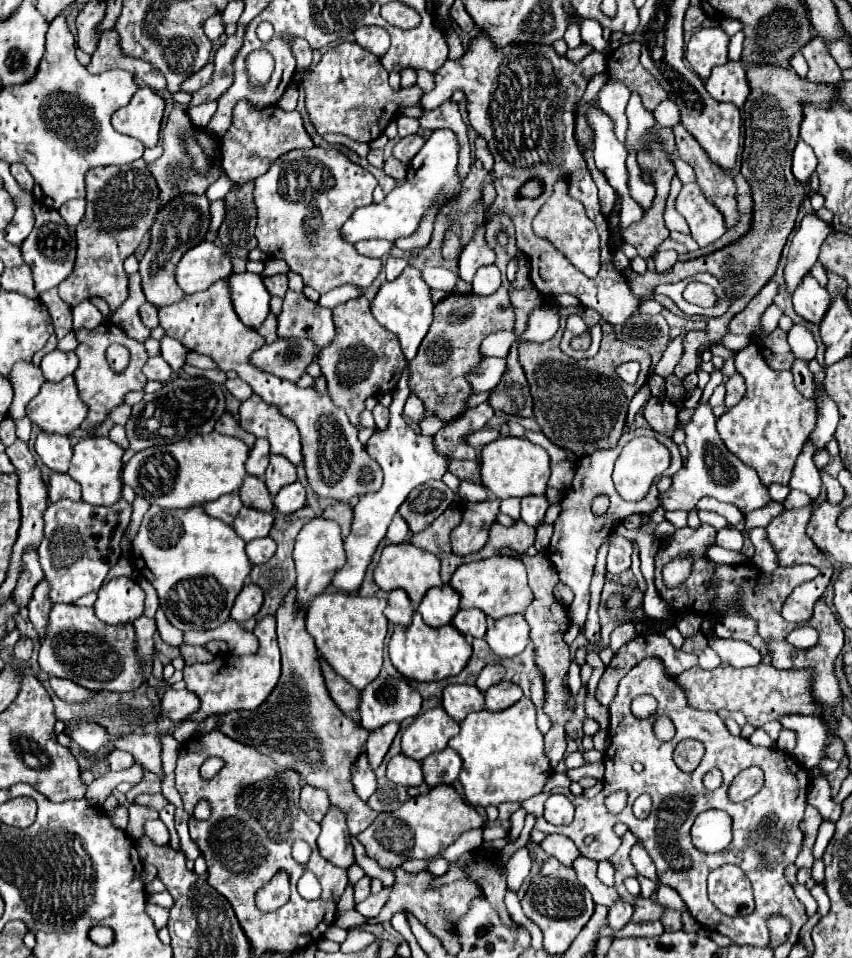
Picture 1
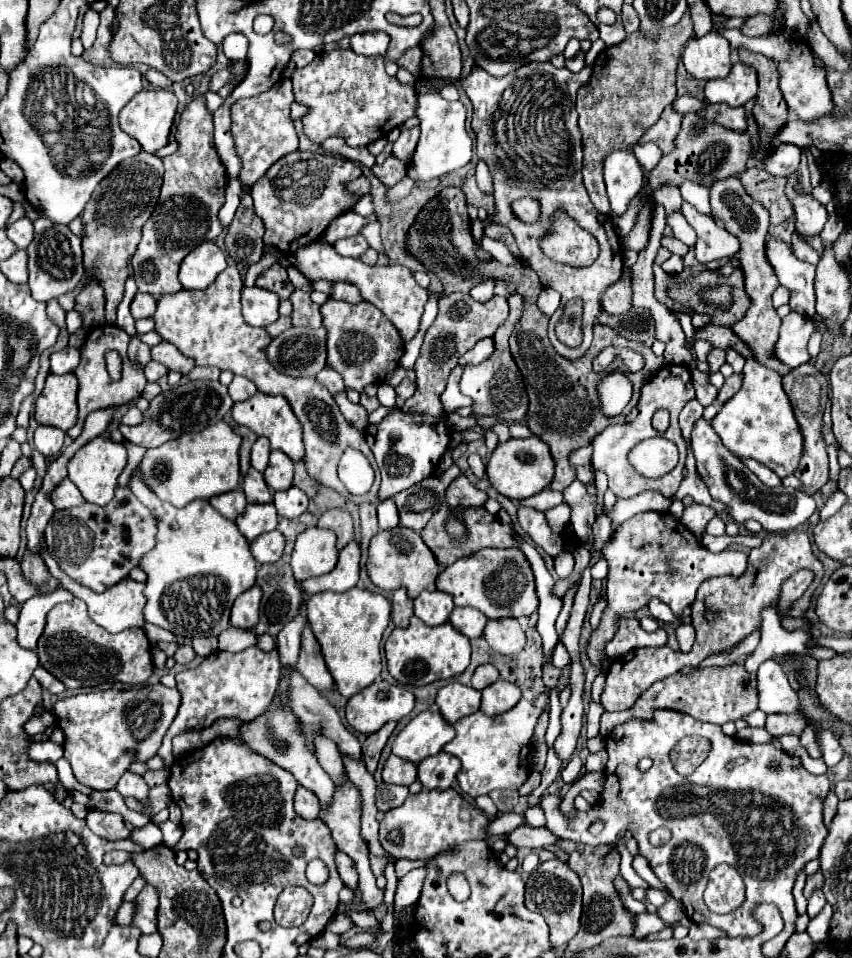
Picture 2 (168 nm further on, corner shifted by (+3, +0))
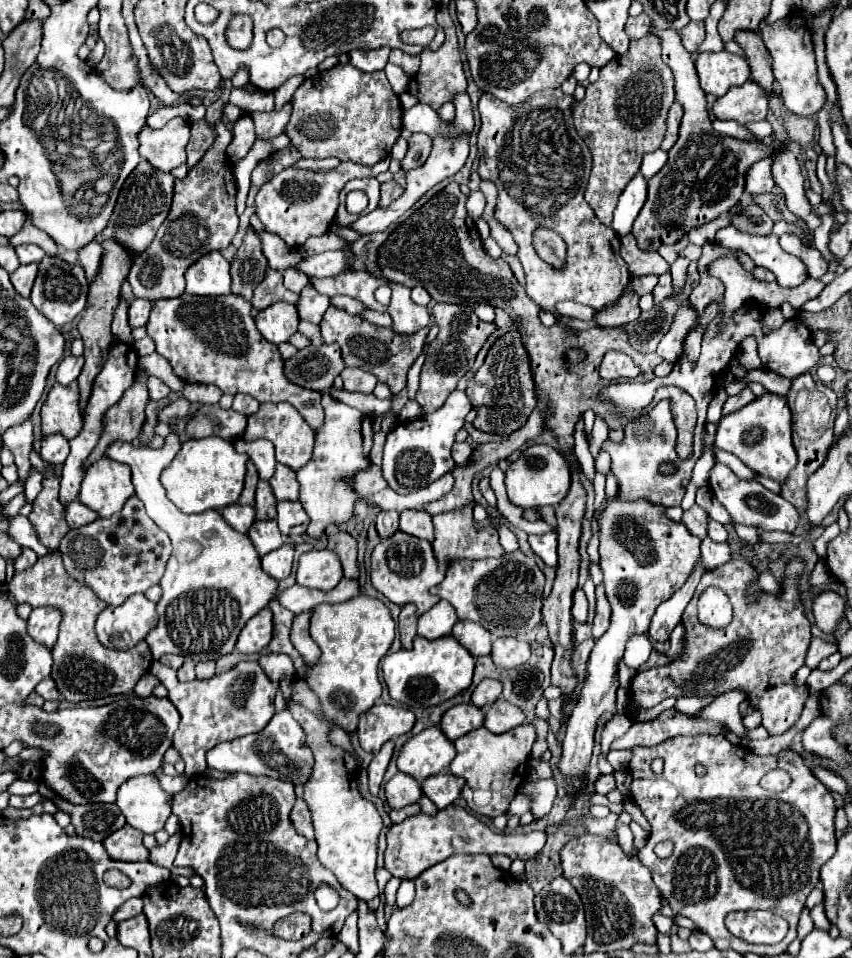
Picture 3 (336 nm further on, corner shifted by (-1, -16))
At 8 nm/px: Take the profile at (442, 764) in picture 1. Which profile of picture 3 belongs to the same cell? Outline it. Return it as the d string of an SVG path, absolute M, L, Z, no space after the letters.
M443 772L429 776L421 786L423 786L423 794L431 798L439 810L443 810L459 798L463 790L463 778L453 776L451 772Z

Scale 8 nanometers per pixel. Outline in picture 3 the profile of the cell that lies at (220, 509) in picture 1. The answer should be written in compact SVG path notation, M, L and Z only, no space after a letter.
M231 504L219 510L225 522L235 528L241 534L247 534L251 524L255 522L255 508L253 506L241 506L241 504Z

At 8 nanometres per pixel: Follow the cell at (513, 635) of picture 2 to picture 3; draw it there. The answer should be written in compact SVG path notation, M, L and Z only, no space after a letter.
M497 638L493 642L491 658L499 668L517 668L531 656L531 646L519 638Z

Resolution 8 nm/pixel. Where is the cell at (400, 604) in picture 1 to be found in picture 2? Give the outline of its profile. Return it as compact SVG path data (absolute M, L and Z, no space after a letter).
M399 588L393 592L393 612L391 612L391 620L397 628L407 628L409 626L409 618L413 616L413 600L409 600L407 590Z

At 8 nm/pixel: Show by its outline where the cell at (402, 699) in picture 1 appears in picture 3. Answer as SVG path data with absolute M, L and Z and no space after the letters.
M379 702L359 716L357 738L367 752L377 752L387 740L407 734L413 724L415 714L411 710Z

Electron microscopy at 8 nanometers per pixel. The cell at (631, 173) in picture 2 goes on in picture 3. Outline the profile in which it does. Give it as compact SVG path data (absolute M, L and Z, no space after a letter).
M635 174L631 178L631 182L625 186L625 190L619 194L619 202L613 212L611 228L619 236L627 236L631 232L631 226L633 226L639 210L643 208L645 200L647 200L647 182L641 174Z

